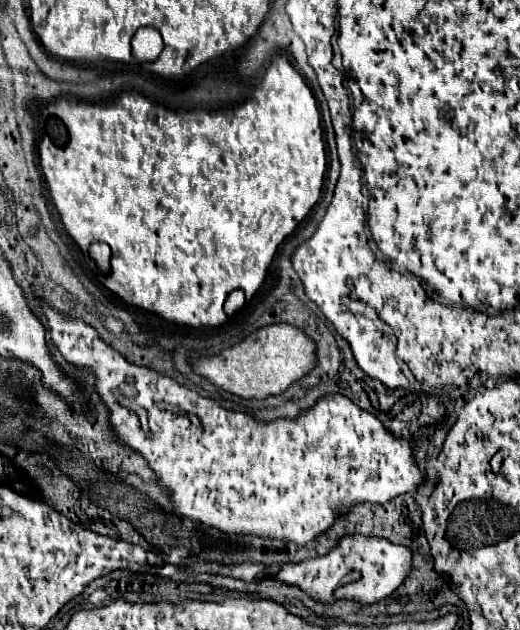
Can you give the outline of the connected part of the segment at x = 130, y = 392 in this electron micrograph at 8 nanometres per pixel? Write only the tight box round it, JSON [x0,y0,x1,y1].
[41,301,427,546]

